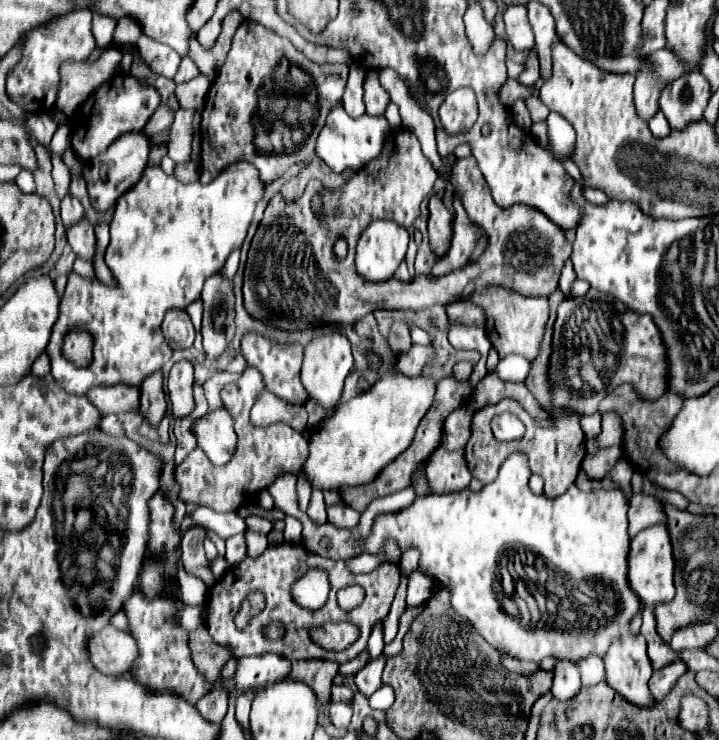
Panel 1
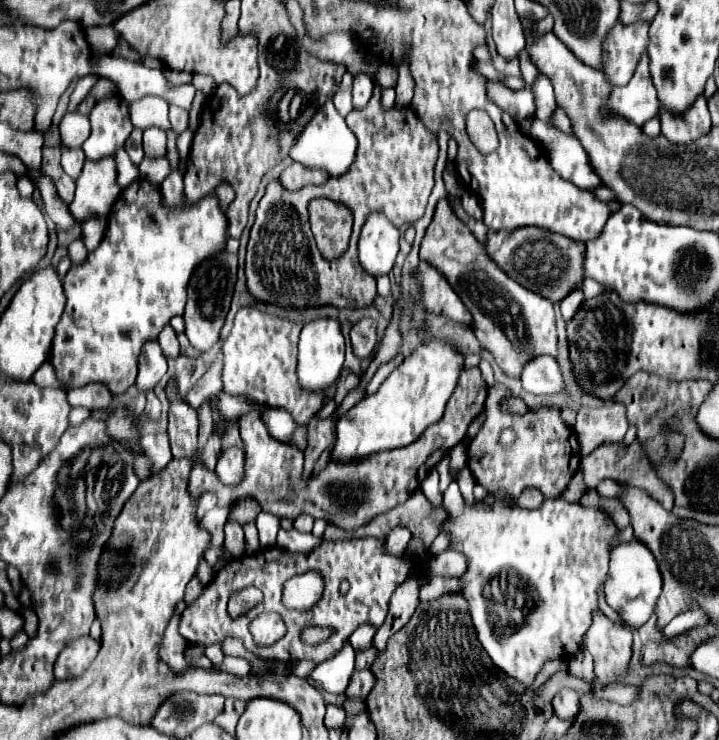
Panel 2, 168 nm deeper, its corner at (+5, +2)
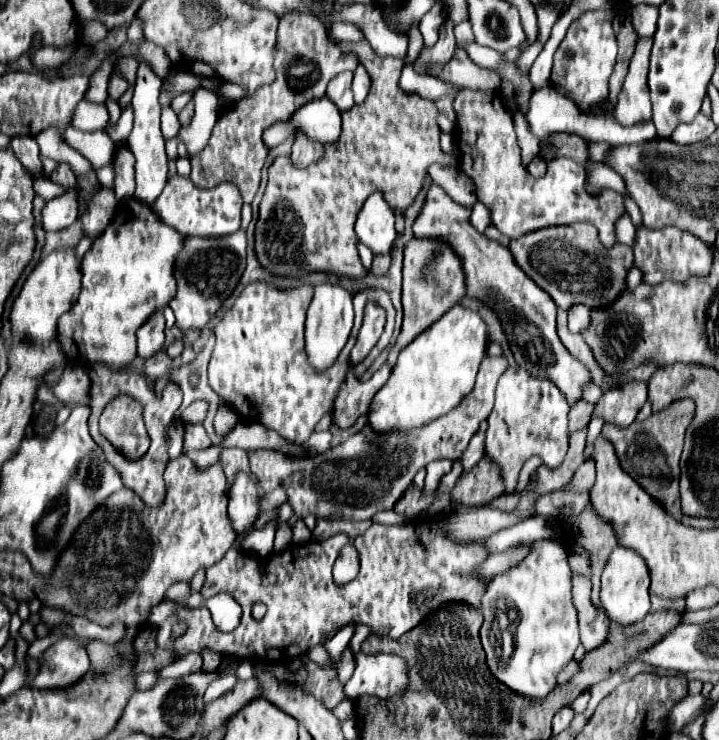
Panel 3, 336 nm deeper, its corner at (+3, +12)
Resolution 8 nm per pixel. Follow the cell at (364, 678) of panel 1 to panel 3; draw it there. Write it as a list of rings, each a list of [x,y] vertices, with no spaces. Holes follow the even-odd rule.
[[[355,654],[355,672],[345,684],[345,694],[351,702],[359,696],[373,696],[377,700],[393,698],[403,684],[409,686],[409,666],[395,654]]]

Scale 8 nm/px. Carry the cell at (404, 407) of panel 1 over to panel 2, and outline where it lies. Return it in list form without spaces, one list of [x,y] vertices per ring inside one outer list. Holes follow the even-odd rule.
[[[437,338],[423,342],[411,356],[403,360],[401,366],[391,372],[391,376],[379,386],[375,394],[365,396],[339,418],[335,428],[337,444],[331,450],[331,462],[345,464],[415,442],[429,424],[441,418],[461,368],[463,356],[459,356],[447,342]]]

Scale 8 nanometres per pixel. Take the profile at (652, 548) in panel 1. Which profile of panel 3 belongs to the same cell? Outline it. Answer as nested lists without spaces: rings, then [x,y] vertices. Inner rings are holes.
[[[615,548],[605,564],[605,570],[601,574],[601,608],[607,612],[611,622],[617,622],[621,626],[635,624],[643,620],[651,608],[649,602],[649,572],[643,560],[635,556],[635,552],[627,548]]]

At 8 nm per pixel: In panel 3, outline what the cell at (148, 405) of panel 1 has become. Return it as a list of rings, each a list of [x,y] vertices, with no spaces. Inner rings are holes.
[[[157,310],[139,330],[137,330],[137,354],[147,360],[153,358],[165,342],[165,318],[163,310]]]

